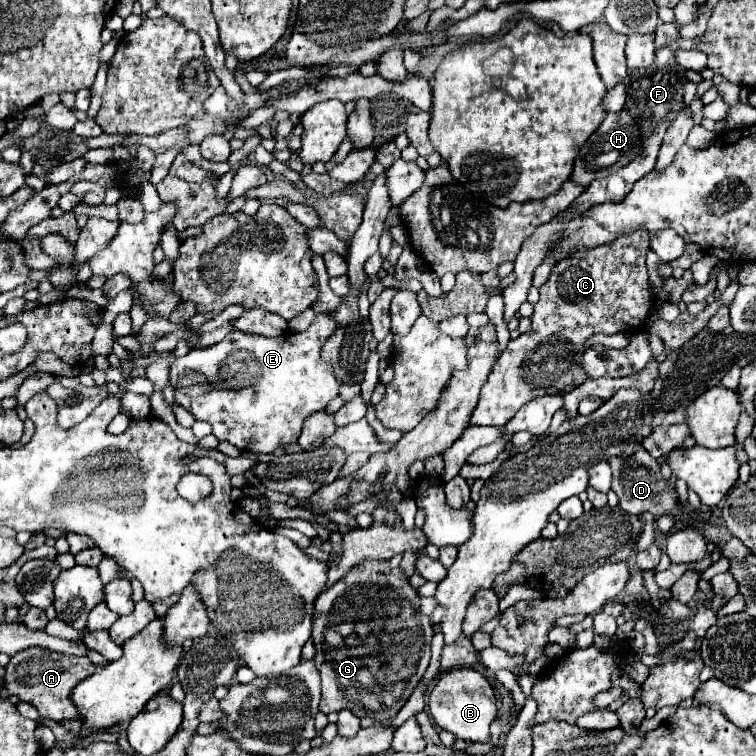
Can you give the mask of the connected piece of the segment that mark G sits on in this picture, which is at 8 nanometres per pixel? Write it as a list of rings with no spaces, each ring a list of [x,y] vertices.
[[[367,559],[361,567],[353,567],[349,575],[339,579],[333,587],[323,591],[315,601],[313,613],[313,643],[315,665],[321,673],[321,703],[319,711],[325,715],[341,709],[349,709],[359,717],[371,717],[385,721],[393,717],[405,699],[413,693],[413,687],[423,677],[431,659],[433,625],[427,615],[421,613],[421,597],[409,583],[409,577],[399,567],[385,567],[389,561]]]

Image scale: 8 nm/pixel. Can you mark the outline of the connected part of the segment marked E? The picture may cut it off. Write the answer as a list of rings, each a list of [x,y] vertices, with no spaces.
[[[319,313],[309,329],[301,333],[285,333],[283,337],[269,339],[259,335],[249,335],[241,331],[231,331],[223,341],[189,351],[171,363],[171,385],[175,387],[175,401],[193,413],[195,419],[207,421],[213,427],[213,435],[219,441],[227,441],[239,449],[249,449],[255,453],[273,453],[283,443],[295,443],[301,435],[301,427],[307,417],[325,409],[325,405],[339,395],[339,383],[329,371],[329,365],[321,363],[319,349],[321,343],[337,327],[331,315]]]

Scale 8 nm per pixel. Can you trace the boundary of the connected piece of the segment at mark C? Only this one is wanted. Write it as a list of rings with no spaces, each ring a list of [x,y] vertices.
[[[633,231],[629,235],[617,237],[613,243],[605,243],[593,249],[581,249],[569,259],[561,259],[547,283],[539,289],[541,297],[535,303],[535,311],[531,315],[531,329],[521,333],[517,339],[511,339],[507,345],[509,353],[501,353],[497,359],[489,381],[481,391],[479,405],[471,415],[473,425],[505,425],[521,405],[529,403],[529,399],[543,397],[543,395],[559,395],[569,393],[571,389],[579,387],[587,373],[583,369],[583,355],[585,355],[585,341],[595,333],[615,335],[621,331],[639,331],[647,325],[649,313],[653,309],[653,289],[647,279],[645,255],[649,251],[649,233],[647,231]]]

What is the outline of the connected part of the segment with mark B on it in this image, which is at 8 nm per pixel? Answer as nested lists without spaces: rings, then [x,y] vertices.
[[[453,669],[439,677],[439,681],[431,687],[427,697],[429,711],[439,729],[453,733],[457,739],[471,743],[489,743],[491,733],[489,727],[497,717],[495,693],[489,681],[477,673],[475,669]]]

